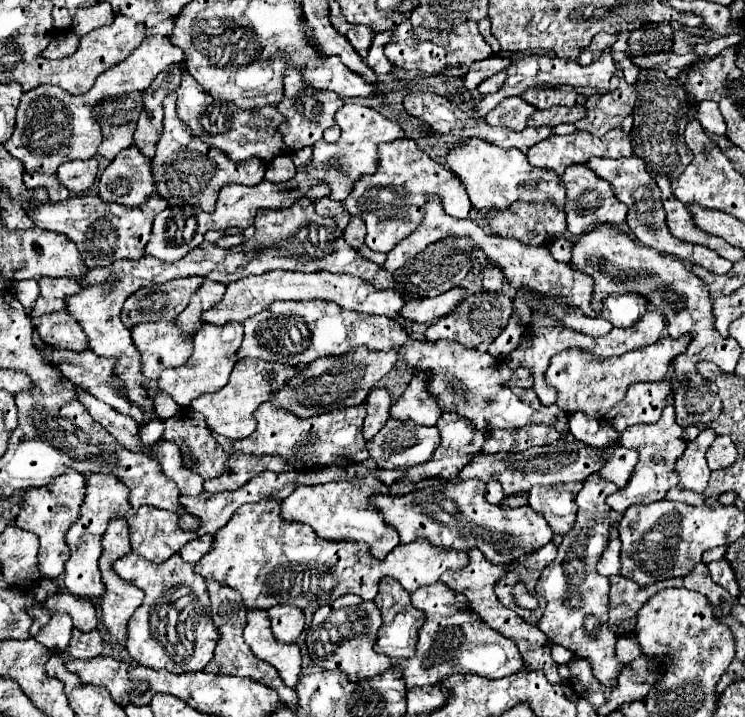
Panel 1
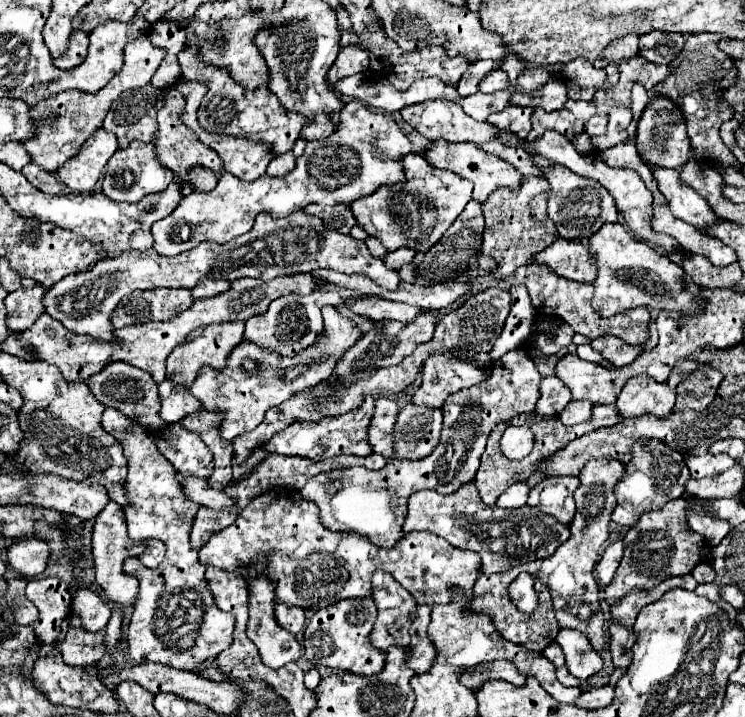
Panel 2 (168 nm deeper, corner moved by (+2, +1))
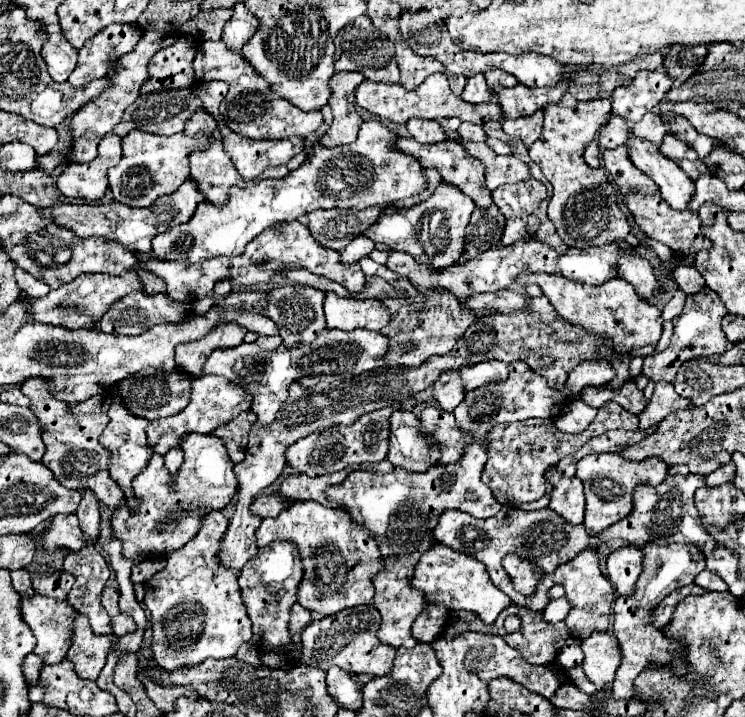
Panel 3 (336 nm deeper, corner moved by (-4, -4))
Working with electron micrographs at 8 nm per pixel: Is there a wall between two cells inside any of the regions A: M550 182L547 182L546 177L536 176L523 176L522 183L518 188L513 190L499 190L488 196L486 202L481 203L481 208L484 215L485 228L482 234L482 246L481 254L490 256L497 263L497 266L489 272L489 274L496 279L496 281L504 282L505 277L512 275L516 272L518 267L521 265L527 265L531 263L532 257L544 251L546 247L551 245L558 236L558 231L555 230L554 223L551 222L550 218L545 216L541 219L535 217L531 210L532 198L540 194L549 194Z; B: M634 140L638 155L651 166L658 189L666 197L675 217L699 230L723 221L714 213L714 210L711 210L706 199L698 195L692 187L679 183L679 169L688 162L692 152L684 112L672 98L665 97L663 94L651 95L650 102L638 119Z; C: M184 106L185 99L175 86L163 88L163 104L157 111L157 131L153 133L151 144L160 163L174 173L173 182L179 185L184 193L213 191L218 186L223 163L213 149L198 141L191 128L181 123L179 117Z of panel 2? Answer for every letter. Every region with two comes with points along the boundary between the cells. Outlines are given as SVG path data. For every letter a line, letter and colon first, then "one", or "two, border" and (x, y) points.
A: one
B: two, border (651, 167), (661, 166), (678, 170)
C: two, border (174, 173), (180, 174), (185, 179), (188, 170), (195, 165), (203, 165), (219, 173)

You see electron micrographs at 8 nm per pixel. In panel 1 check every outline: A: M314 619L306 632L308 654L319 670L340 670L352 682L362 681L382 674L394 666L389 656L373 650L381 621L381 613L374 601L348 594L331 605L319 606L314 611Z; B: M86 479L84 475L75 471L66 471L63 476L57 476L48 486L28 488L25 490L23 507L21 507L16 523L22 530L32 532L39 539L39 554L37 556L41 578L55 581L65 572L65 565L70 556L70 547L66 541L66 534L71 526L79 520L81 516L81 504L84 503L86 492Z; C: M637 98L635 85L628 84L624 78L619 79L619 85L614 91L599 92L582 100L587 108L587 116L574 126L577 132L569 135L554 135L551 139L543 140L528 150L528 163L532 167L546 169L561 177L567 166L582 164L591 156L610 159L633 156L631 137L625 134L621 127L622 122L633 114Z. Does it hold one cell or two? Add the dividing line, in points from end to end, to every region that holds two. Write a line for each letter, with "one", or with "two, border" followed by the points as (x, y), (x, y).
A: one
B: one
C: two, border (620, 126), (617, 125), (600, 136), (596, 136), (589, 131), (577, 130)

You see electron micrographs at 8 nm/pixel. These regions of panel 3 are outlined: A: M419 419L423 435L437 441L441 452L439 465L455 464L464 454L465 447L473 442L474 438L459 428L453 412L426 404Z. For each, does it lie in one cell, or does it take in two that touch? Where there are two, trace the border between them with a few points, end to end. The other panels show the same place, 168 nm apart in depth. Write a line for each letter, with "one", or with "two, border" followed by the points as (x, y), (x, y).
A: one

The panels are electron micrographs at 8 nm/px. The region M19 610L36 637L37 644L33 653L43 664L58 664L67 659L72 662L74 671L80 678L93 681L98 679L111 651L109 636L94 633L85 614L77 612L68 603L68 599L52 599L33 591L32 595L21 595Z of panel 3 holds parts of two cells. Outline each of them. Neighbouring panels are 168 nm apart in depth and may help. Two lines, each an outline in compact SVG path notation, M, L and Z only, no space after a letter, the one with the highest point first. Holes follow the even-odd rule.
M33 591L32 595L21 595L19 610L21 617L30 625L36 637L37 644L33 653L42 660L43 664L58 664L67 659L67 652L72 644L73 621L79 614L68 603L68 599L52 599Z
M79 613L73 621L72 644L67 652L67 660L72 662L76 674L84 680L98 679L110 651L109 636L94 633L88 618Z

